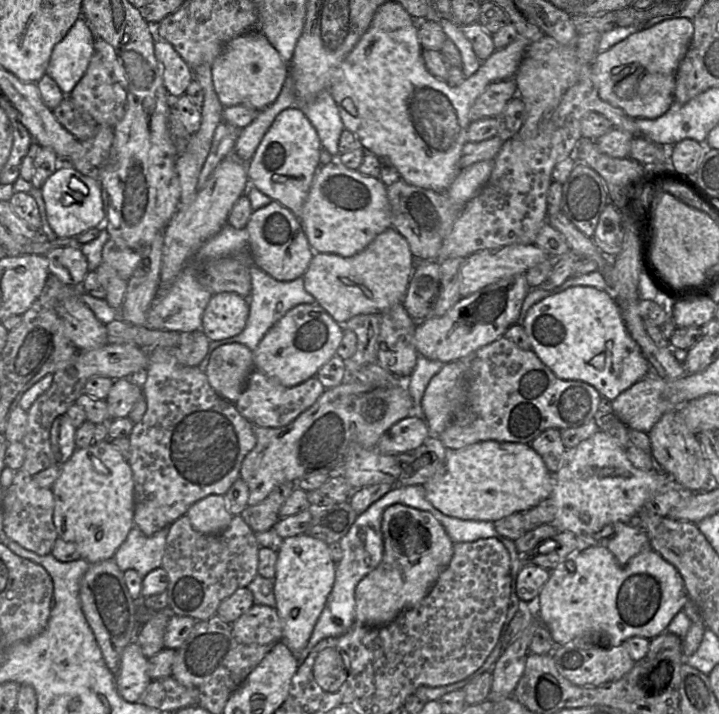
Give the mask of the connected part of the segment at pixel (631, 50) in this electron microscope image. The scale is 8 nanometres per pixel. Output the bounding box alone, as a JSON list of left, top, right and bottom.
[591,17,693,119]

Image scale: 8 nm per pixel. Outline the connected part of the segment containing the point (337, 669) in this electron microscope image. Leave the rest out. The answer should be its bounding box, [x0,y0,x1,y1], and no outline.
[313,648,348,691]

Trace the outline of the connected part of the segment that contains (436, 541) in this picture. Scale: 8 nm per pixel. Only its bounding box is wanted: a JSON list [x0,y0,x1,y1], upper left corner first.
[355,504,454,627]

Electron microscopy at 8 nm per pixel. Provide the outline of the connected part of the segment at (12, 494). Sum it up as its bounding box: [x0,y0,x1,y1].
[3,470,58,555]

